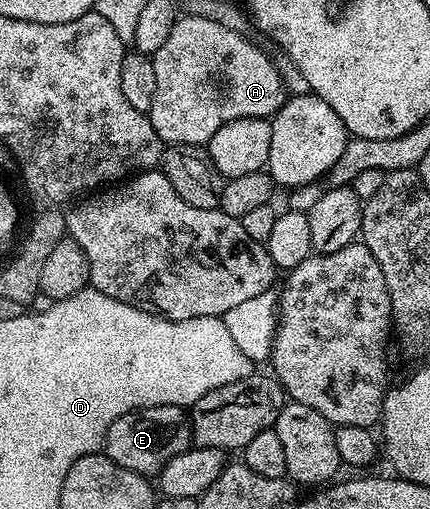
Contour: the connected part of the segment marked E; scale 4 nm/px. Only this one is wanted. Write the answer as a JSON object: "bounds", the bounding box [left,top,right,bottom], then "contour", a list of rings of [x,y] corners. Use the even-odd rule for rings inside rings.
{"bounds":[104,405,191,475],"contour":[[[160,405],[137,409],[111,423],[111,431],[105,436],[104,454],[119,467],[142,475],[156,475],[162,467],[171,463],[177,453],[190,448],[191,421],[186,410],[179,405]]]}

